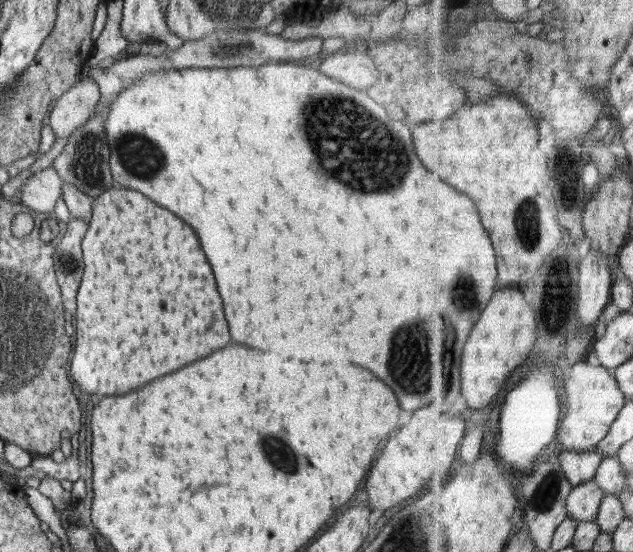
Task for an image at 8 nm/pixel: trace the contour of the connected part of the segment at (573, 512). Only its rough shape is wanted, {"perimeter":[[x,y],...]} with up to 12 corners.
{"perimeter":[[596,479],[577,485],[570,516],[598,520],[607,495]]}

